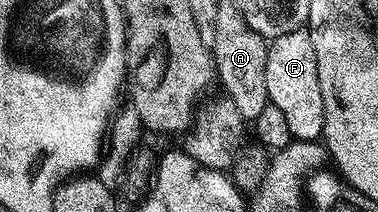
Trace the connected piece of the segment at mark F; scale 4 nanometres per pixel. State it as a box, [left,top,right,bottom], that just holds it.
[265,29,325,141]

